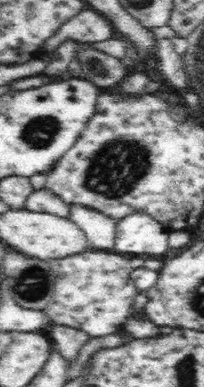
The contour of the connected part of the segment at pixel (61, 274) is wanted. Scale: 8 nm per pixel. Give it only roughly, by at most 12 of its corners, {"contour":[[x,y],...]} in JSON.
{"contour":[[122,255],[50,261],[56,325],[104,337],[123,331],[136,285]]}

